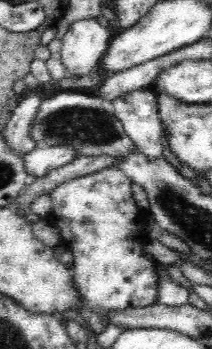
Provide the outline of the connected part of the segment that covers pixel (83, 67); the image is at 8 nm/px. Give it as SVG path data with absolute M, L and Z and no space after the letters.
M77 19L70 24L61 40L60 51L66 76L87 76L98 68L112 35L97 19Z

